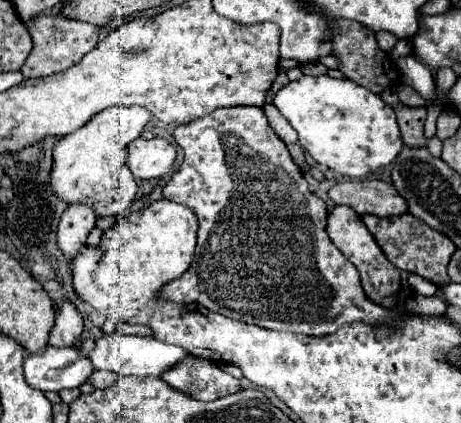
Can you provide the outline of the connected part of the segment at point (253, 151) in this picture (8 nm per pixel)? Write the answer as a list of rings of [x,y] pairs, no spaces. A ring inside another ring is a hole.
[[[229,107],[229,109],[219,109],[199,121],[187,123],[187,125],[179,125],[173,131],[175,141],[179,143],[179,147],[183,149],[185,157],[183,163],[179,167],[179,171],[171,177],[171,181],[167,183],[167,187],[163,189],[163,197],[171,199],[175,203],[183,203],[187,207],[191,207],[197,217],[199,217],[199,231],[197,231],[197,249],[195,249],[195,261],[191,263],[191,269],[171,281],[167,285],[167,289],[163,289],[163,297],[175,301],[175,303],[199,303],[203,307],[207,307],[209,311],[221,313],[229,319],[239,319],[243,323],[253,323],[259,325],[263,329],[271,329],[271,331],[291,331],[291,333],[303,333],[303,335],[315,335],[315,337],[325,337],[325,335],[333,335],[337,329],[341,329],[343,325],[361,321],[373,327],[391,327],[397,325],[397,321],[403,317],[403,311],[395,311],[395,309],[385,309],[381,305],[375,305],[363,291],[361,281],[359,281],[359,273],[355,269],[355,265],[331,243],[325,225],[327,225],[327,209],[325,203],[315,197],[309,191],[309,185],[303,177],[303,171],[293,163],[285,143],[275,135],[275,131],[271,129],[271,125],[267,123],[263,111],[259,107]]]

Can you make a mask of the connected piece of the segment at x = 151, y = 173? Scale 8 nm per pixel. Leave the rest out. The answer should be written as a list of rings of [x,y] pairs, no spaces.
[[[135,139],[127,153],[127,163],[137,179],[159,179],[173,171],[175,147],[165,139]]]

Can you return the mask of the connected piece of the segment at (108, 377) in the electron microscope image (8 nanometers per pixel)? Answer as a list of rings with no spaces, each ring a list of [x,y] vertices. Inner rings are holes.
[[[93,371],[91,377],[87,379],[87,383],[91,383],[95,389],[105,389],[115,381],[117,381],[115,373],[107,373],[107,371]]]

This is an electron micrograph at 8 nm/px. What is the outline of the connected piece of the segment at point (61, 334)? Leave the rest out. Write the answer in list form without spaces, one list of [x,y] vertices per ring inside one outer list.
[[[65,299],[63,303],[55,303],[57,317],[55,317],[55,327],[51,329],[49,335],[49,345],[51,347],[75,347],[81,339],[83,333],[83,317],[75,309],[75,305]]]

